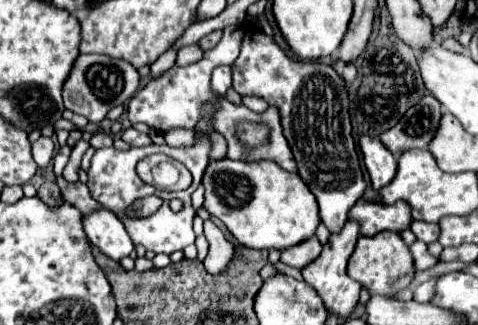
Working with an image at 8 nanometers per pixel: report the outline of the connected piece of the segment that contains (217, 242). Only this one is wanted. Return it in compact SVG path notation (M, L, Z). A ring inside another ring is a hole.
M208 219L204 221L204 235L208 239L208 255L204 267L208 273L222 273L228 269L228 263L234 259L234 245L224 237L224 233Z

